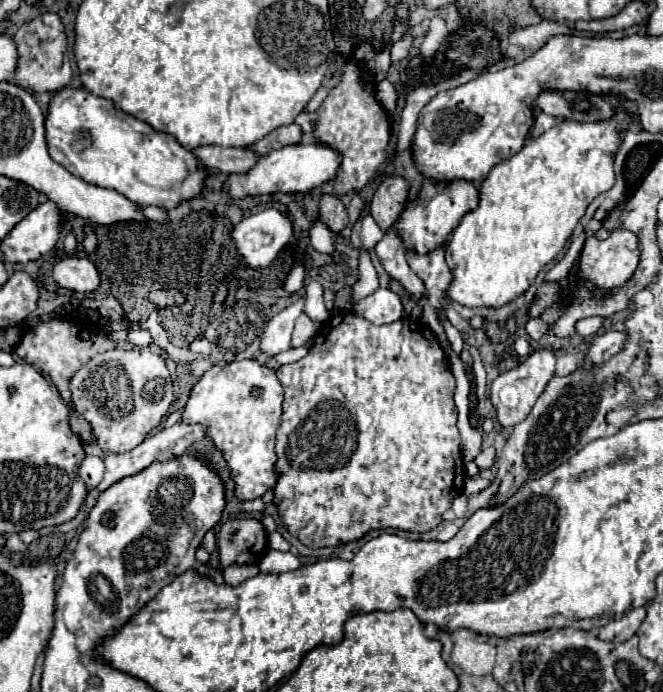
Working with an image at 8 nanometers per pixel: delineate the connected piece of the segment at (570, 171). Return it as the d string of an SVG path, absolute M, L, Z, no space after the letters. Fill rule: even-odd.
M613 116L611 120L605 120L605 122L561 122L557 124L555 128L551 128L549 132L545 132L543 136L539 138L531 138L527 140L527 144L515 154L511 156L507 162L501 162L497 164L489 176L483 180L483 184L479 186L479 206L471 212L467 212L459 226L453 230L453 234L449 236L449 242L445 246L445 262L453 274L453 280L447 288L447 296L453 300L453 302L459 302L461 306L469 306L469 308L501 308L505 304L509 304L511 300L515 300L517 296L521 296L535 280L535 276L551 262L555 260L555 256L565 248L567 244L567 238L573 234L577 222L581 220L581 216L585 214L587 206L591 204L591 200L595 196L599 196L601 192L607 192L613 184L615 184L615 174L613 174L613 154L617 152L617 142L621 142L619 138L619 128L617 128L617 116Z

